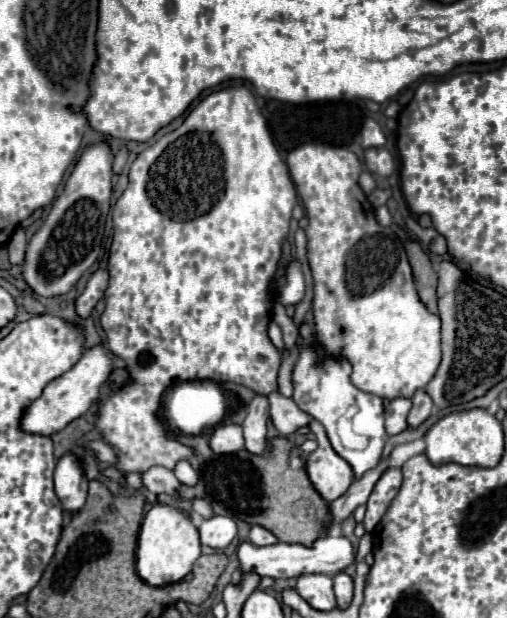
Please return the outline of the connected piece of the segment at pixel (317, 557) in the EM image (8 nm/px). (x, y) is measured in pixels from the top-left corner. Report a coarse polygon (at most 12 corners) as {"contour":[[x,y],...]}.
{"contour":[[348,538],[310,548],[276,542],[238,548],[240,570],[260,576],[334,576],[354,564]]}

